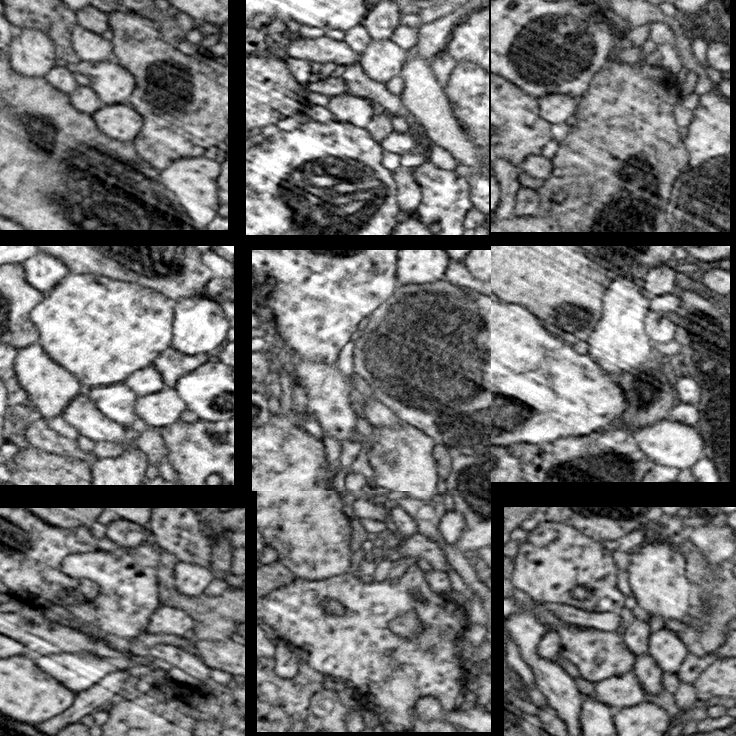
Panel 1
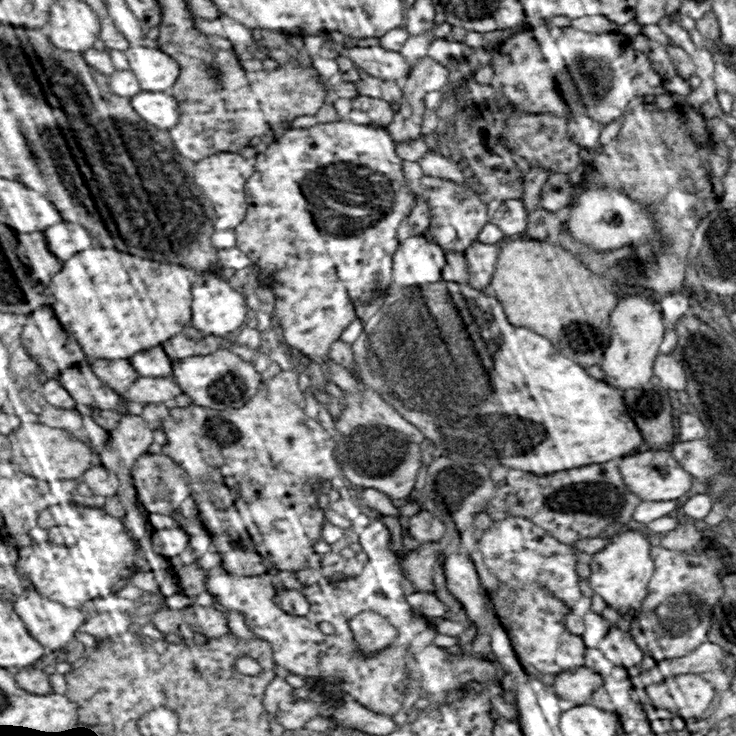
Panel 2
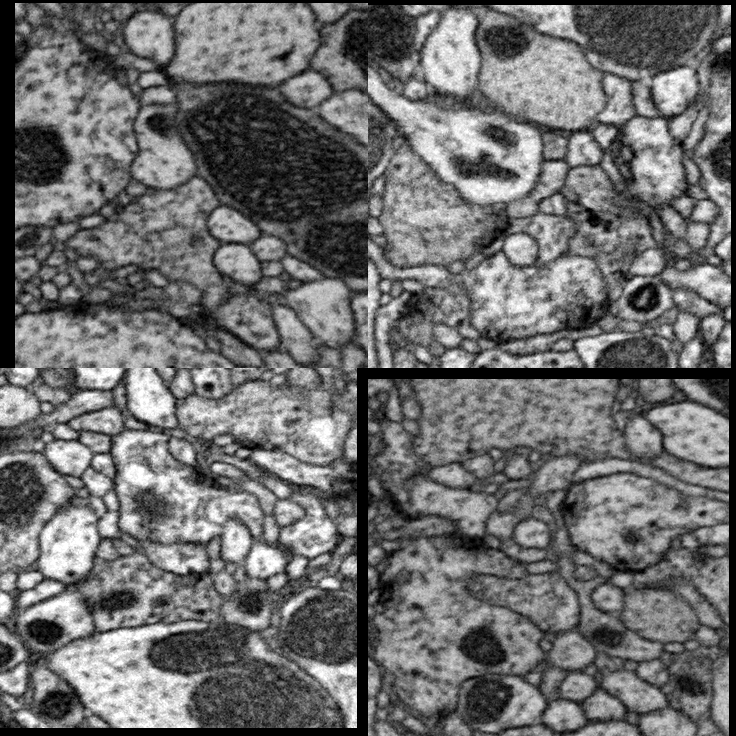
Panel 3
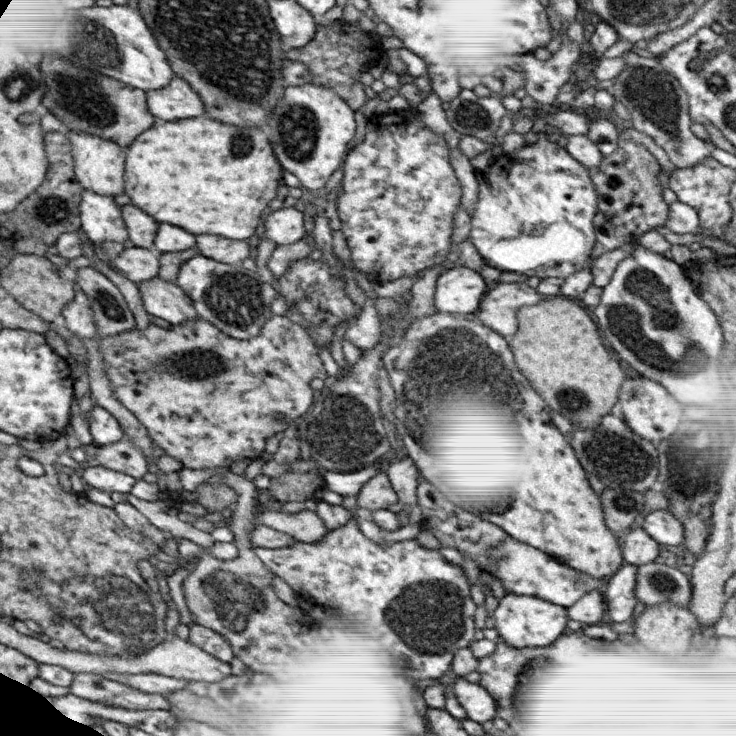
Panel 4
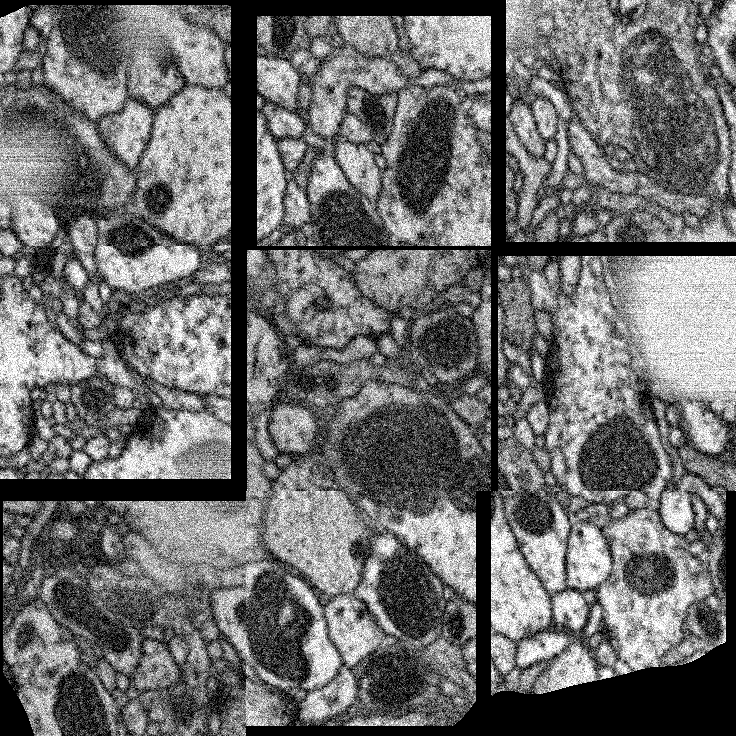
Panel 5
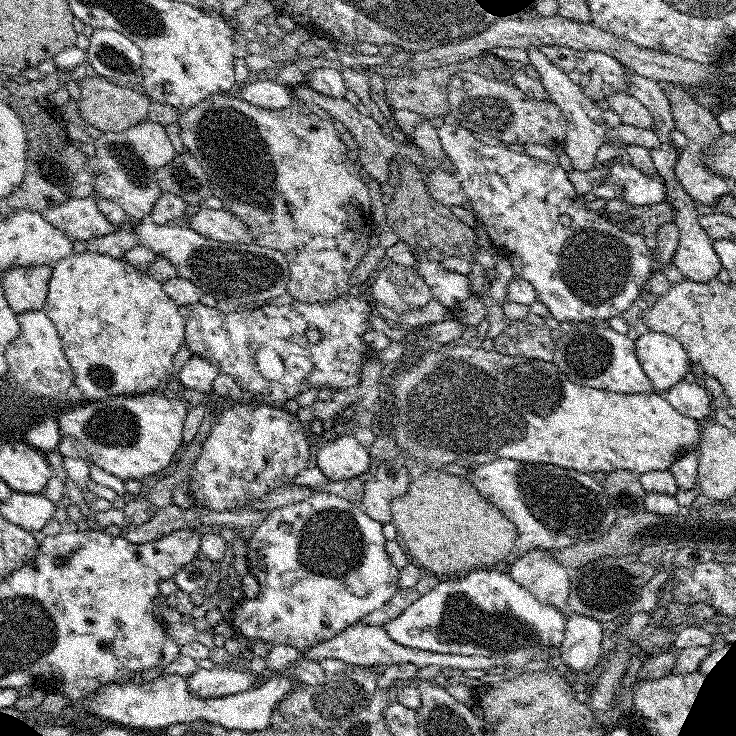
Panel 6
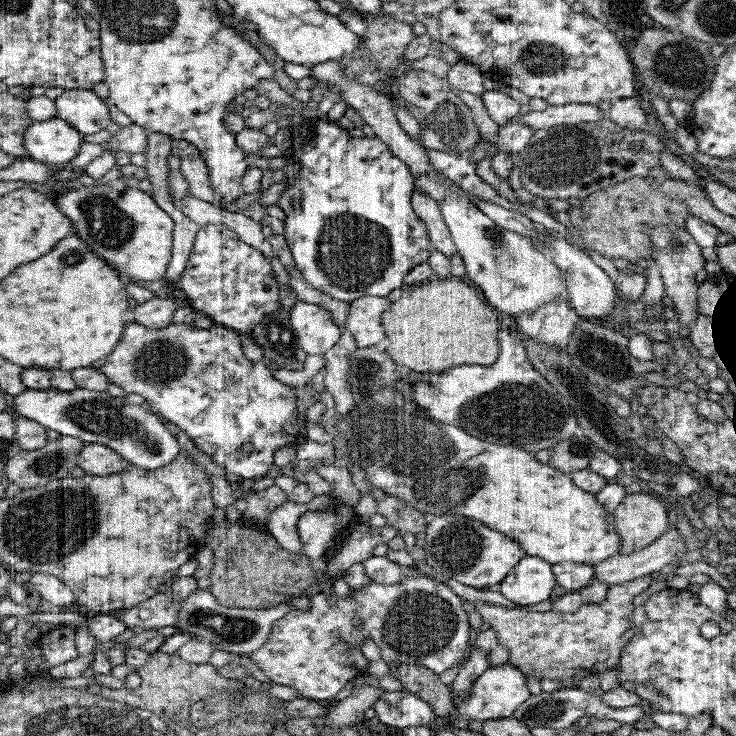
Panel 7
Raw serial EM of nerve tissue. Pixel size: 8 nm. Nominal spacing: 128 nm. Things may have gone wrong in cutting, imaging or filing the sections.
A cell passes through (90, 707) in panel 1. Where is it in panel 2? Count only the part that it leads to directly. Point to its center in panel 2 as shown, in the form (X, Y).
(114, 624)

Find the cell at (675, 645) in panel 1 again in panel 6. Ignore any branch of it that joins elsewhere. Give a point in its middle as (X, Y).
(696, 256)

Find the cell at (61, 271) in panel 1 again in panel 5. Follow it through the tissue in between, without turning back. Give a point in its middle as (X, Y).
(127, 137)

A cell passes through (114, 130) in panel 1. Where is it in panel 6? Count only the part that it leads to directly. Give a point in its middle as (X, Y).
(27, 470)

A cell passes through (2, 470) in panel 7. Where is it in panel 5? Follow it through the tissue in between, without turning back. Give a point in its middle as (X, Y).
(348, 71)

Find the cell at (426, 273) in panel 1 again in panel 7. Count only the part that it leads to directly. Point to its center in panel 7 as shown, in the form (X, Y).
(318, 333)

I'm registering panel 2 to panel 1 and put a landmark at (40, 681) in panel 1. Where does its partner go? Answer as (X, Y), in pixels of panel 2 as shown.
(14, 627)

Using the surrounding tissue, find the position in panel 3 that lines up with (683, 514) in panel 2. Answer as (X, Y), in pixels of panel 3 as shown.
(11, 590)

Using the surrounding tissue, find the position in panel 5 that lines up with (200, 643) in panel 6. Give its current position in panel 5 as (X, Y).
(43, 446)

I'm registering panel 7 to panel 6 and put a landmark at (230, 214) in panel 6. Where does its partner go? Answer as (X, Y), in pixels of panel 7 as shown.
(89, 470)

